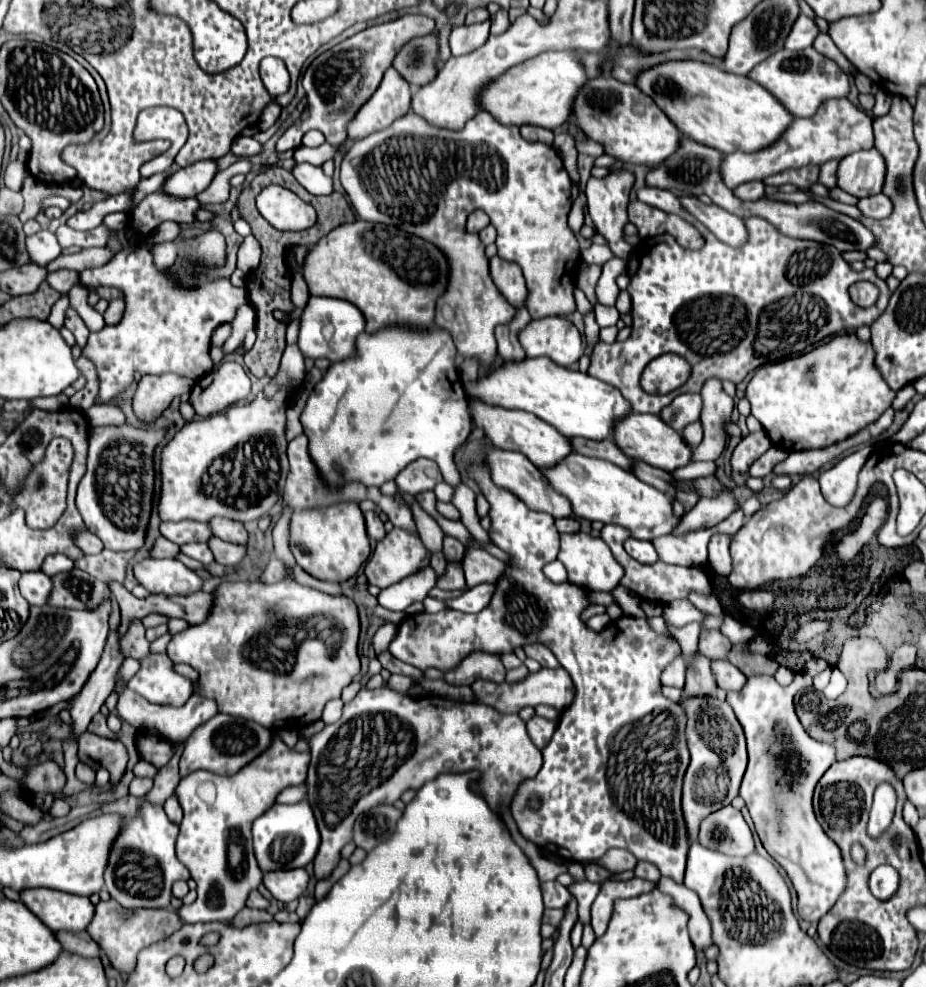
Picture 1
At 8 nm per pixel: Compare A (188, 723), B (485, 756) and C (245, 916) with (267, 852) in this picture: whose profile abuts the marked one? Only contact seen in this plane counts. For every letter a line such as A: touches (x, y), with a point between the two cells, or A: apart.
A: apart
B: touches (317, 828)
C: apart

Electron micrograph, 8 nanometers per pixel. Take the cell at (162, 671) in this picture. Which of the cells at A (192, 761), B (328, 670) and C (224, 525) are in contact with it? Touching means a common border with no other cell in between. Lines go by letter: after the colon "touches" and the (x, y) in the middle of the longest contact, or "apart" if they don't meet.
A: apart
B: touches (169, 658)
C: apart

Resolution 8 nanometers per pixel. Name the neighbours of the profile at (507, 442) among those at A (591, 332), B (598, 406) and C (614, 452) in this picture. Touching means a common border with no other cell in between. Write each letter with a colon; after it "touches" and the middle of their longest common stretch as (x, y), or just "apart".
A: apart
B: touches (522, 410)
C: touches (570, 444)

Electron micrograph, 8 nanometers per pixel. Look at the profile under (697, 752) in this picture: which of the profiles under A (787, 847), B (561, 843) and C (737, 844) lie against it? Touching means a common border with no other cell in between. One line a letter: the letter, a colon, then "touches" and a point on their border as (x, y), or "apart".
A: touches (745, 743)
B: touches (685, 772)
C: touches (707, 816)

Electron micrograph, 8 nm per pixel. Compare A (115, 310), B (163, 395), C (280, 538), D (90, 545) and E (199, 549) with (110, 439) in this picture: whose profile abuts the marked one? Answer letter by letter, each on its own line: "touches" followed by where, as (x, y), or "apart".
A: apart
B: touches (145, 425)
C: apart
D: touches (96, 536)
E: apart

